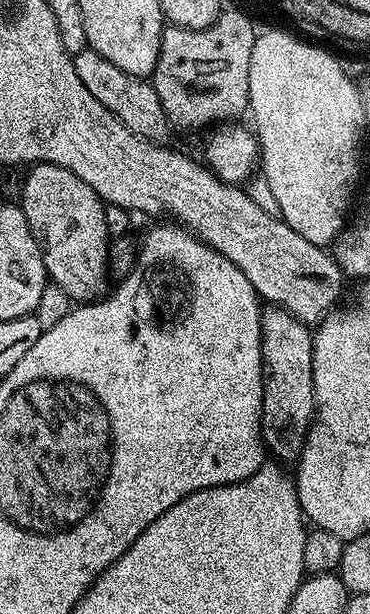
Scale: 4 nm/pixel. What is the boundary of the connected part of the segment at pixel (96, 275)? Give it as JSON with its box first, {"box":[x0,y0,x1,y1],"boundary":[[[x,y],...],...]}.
{"box":[18,163,110,303],"boundary":[[[37,163],[27,173],[18,204],[36,240],[42,243],[44,266],[51,284],[62,287],[76,303],[92,303],[103,298],[110,278],[105,202],[90,183],[82,183],[78,175],[57,165]]]}

